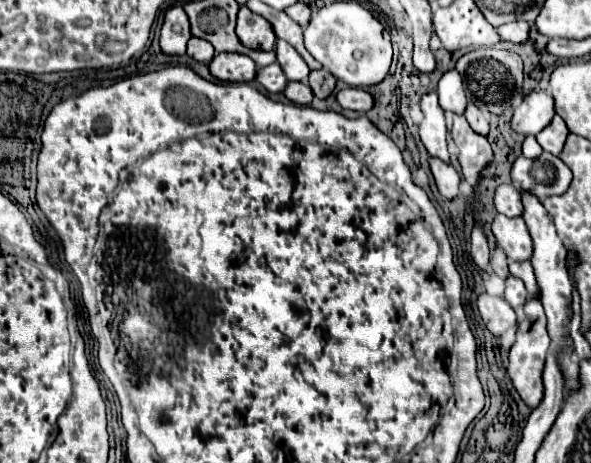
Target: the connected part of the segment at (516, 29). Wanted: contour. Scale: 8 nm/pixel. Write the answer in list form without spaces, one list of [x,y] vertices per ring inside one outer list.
[[[512,21],[512,23],[500,25],[496,31],[498,31],[498,35],[500,35],[502,39],[506,39],[506,41],[522,43],[522,41],[526,41],[526,37],[528,37],[528,29],[530,29],[530,25],[528,25],[526,21]]]

